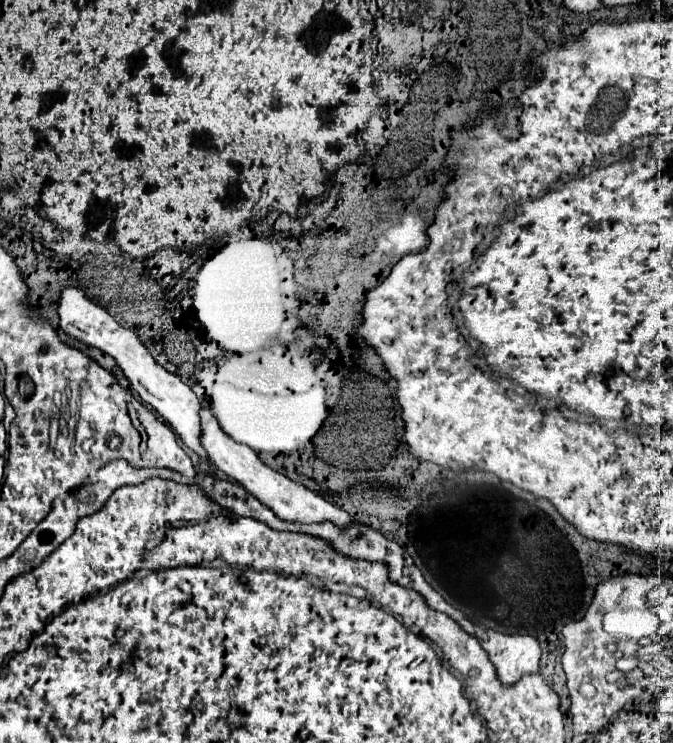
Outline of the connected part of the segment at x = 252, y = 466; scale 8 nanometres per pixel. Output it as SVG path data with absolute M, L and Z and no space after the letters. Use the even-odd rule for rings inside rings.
M200 406L200 442L202 448L206 450L208 458L212 464L216 464L222 472L226 472L230 478L234 478L238 484L242 484L246 490L250 490L250 494L254 494L262 504L266 504L274 514L278 514L278 518L282 520L290 520L290 522L320 522L320 520L330 520L338 526L348 526L348 522L352 522L350 514L346 514L344 510L332 506L330 502L326 502L322 496L318 496L316 492L308 490L306 486L290 480L288 476L268 468L252 448L234 442L220 426L218 420L214 418L214 414L210 412L208 406Z

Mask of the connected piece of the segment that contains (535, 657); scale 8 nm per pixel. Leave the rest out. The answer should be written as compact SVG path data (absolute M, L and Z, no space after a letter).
M484 630L480 644L488 652L490 662L496 666L504 684L514 684L524 674L538 672L542 650L534 636Z

